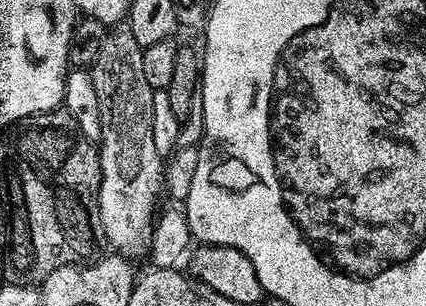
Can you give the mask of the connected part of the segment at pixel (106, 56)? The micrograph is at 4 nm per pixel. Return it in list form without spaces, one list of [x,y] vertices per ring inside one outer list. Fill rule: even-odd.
[[[116,24],[105,33],[104,38],[100,41],[98,48],[98,56],[93,60],[90,73],[92,76],[92,87],[96,93],[94,105],[100,113],[100,142],[98,138],[98,153],[100,156],[100,191],[98,192],[98,212],[100,213],[100,229],[102,238],[114,246],[117,251],[128,252],[126,250],[136,250],[140,245],[147,243],[152,236],[152,227],[154,225],[154,215],[157,213],[156,197],[160,194],[160,180],[166,176],[166,166],[162,163],[162,155],[158,152],[158,148],[154,148],[154,104],[152,103],[152,89],[150,84],[146,84],[146,76],[142,72],[142,52],[144,47],[138,44],[138,40],[134,40],[134,32],[128,30],[127,25]]]

